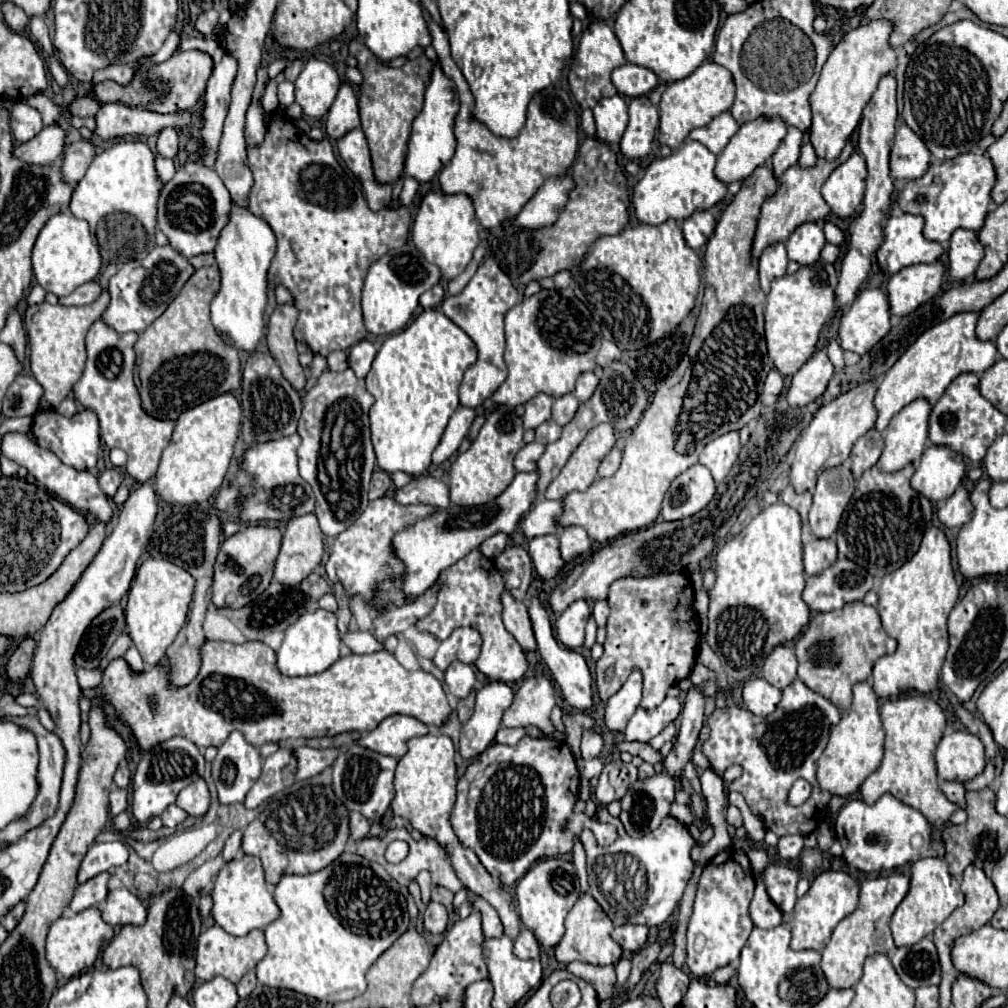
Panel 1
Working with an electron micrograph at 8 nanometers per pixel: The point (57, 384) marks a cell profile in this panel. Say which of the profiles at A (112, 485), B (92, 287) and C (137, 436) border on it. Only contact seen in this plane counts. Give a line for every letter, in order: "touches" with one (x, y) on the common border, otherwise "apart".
A: apart
B: touches (82, 304)
C: touches (86, 353)

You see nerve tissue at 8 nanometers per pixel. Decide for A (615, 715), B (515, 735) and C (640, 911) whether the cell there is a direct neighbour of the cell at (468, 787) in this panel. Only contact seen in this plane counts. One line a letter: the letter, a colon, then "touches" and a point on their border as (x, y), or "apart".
A: apart
B: touches (510, 744)
C: touches (595, 837)

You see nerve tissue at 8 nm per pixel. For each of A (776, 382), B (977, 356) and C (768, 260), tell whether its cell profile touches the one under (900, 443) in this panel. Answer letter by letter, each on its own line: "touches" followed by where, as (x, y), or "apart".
A: apart
B: touches (905, 406)
C: apart

